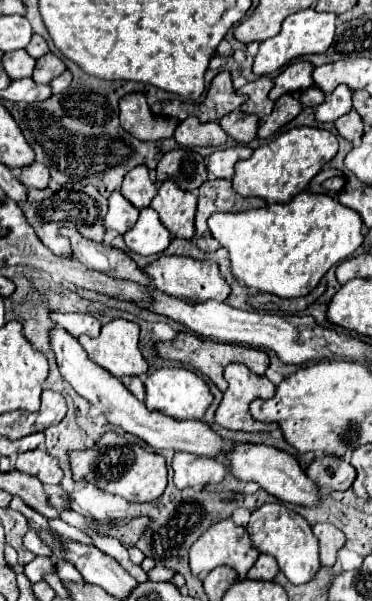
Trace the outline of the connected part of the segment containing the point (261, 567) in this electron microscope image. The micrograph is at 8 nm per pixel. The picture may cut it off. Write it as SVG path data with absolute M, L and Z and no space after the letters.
M260 554L258 562L252 566L252 570L248 570L248 578L250 580L272 580L278 572L278 564L276 560L272 560L268 554Z

